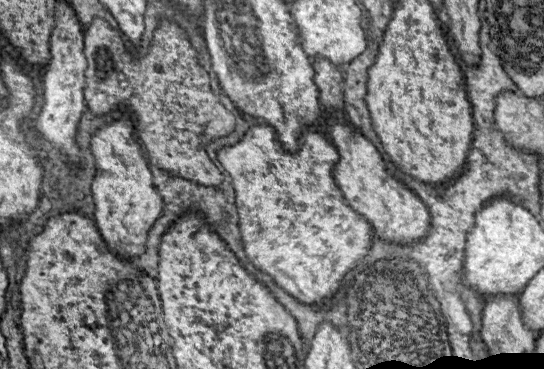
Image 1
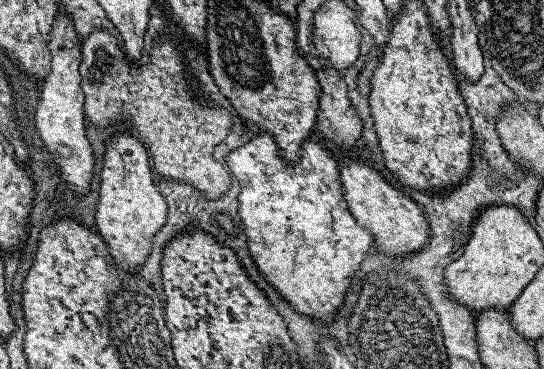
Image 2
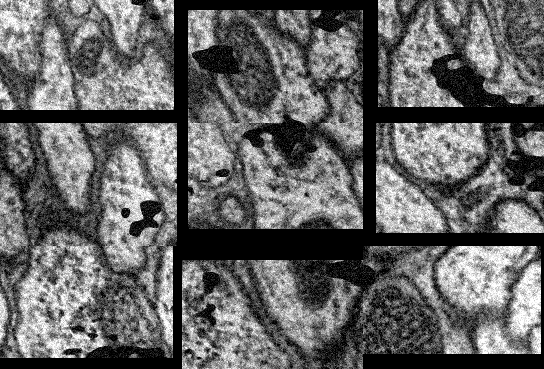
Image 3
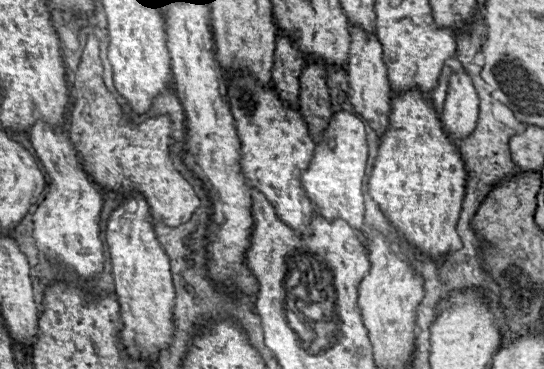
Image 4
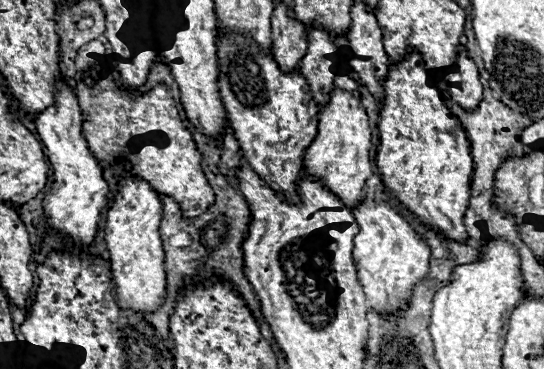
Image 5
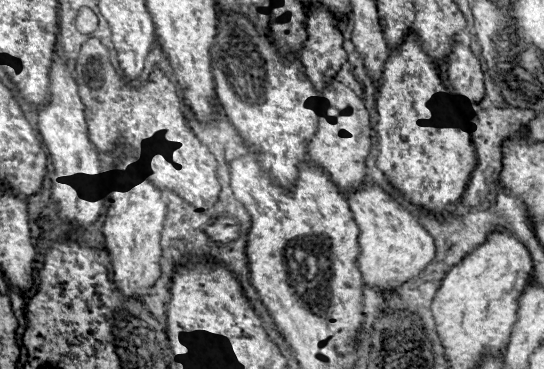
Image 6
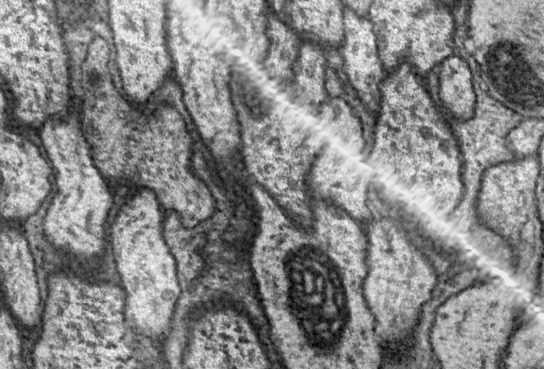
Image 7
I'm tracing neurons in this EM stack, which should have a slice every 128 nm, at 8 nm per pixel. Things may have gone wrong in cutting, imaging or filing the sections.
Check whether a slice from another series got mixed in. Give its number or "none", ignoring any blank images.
none

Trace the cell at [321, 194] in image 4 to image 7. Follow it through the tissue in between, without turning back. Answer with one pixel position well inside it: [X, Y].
[342, 172]

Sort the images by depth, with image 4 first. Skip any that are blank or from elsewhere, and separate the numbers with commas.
4, 7, 5, 6, 3, 2, 1

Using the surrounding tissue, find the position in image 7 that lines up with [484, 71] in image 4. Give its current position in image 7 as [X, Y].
[478, 66]

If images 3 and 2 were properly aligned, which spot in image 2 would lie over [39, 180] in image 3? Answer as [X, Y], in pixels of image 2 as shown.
[44, 181]

